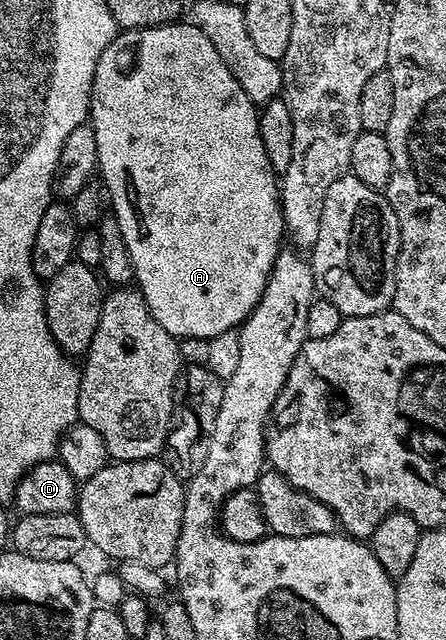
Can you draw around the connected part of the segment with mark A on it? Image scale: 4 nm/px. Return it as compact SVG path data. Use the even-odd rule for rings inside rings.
M179 20L166 26L149 26L143 30L122 30L104 48L96 64L94 83L90 93L90 117L88 124L96 132L98 149L98 170L100 179L108 191L108 202L114 210L112 217L118 221L124 244L128 244L128 256L132 256L134 282L144 296L156 324L164 328L173 338L215 338L220 332L238 330L248 315L258 307L260 296L270 279L276 256L284 248L286 225L282 219L280 178L268 164L268 152L264 152L264 140L260 140L258 127L259 107L240 88L236 76L220 60L220 52L204 36L204 32L193 21Z

